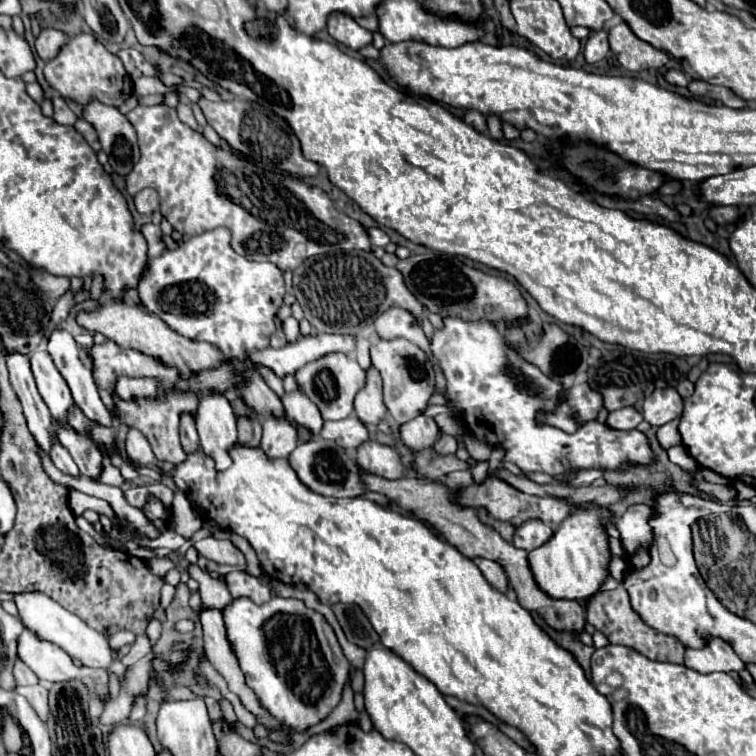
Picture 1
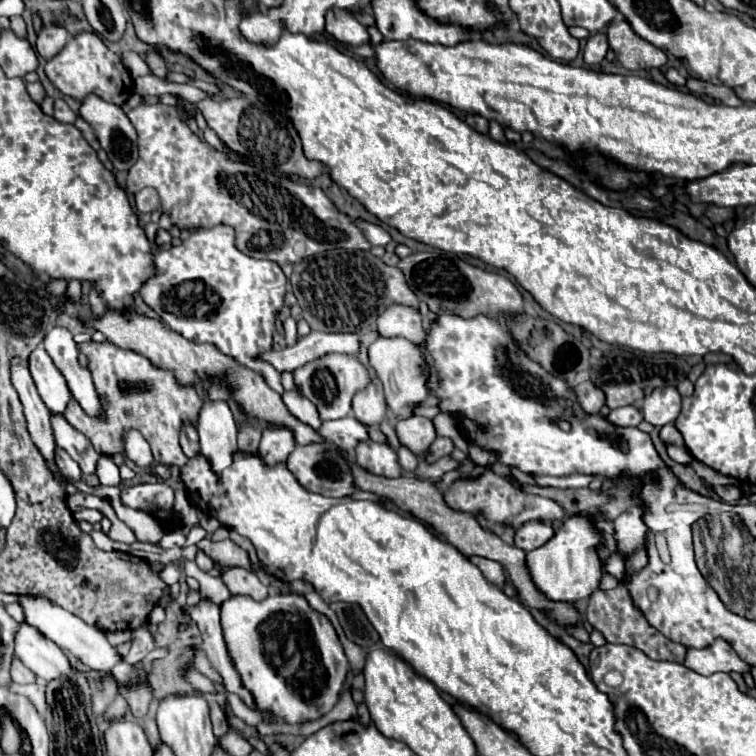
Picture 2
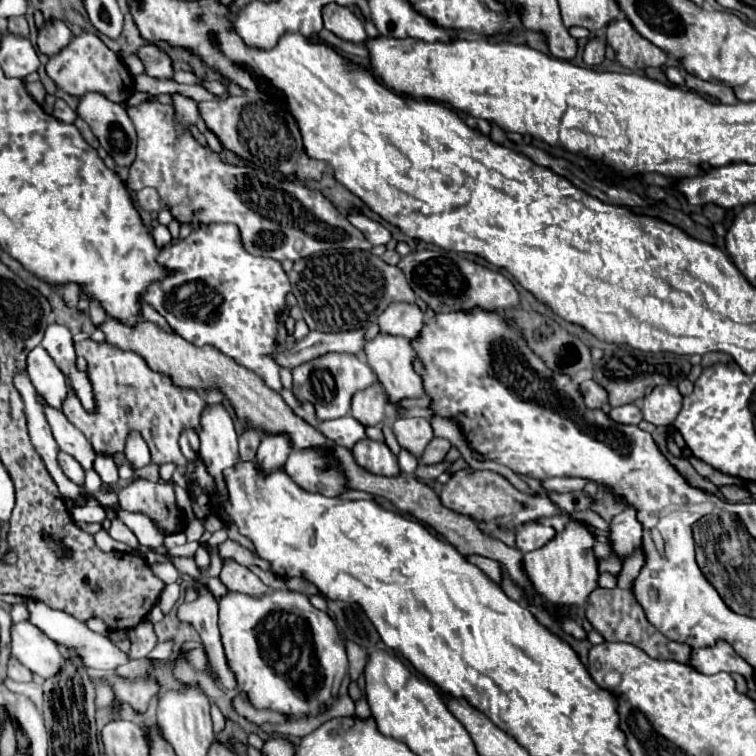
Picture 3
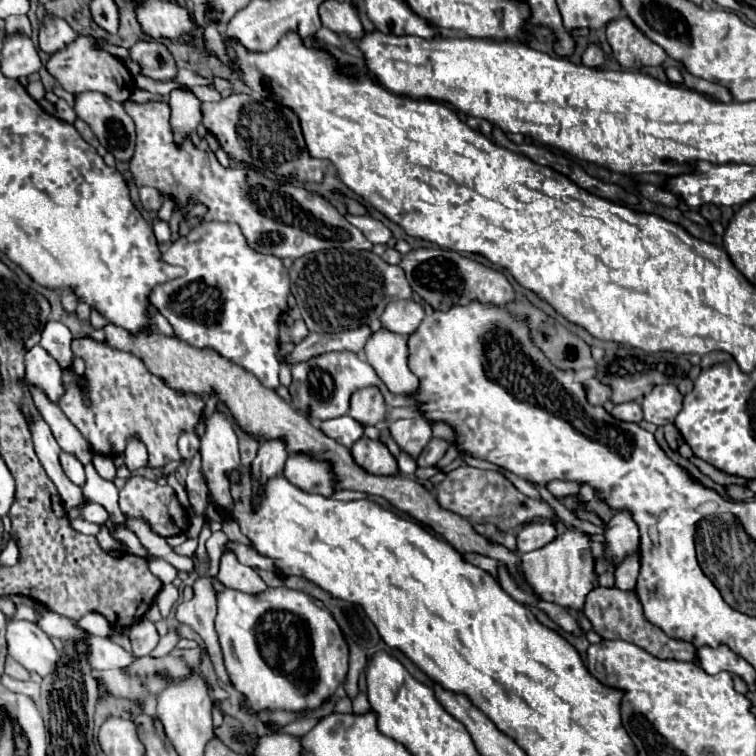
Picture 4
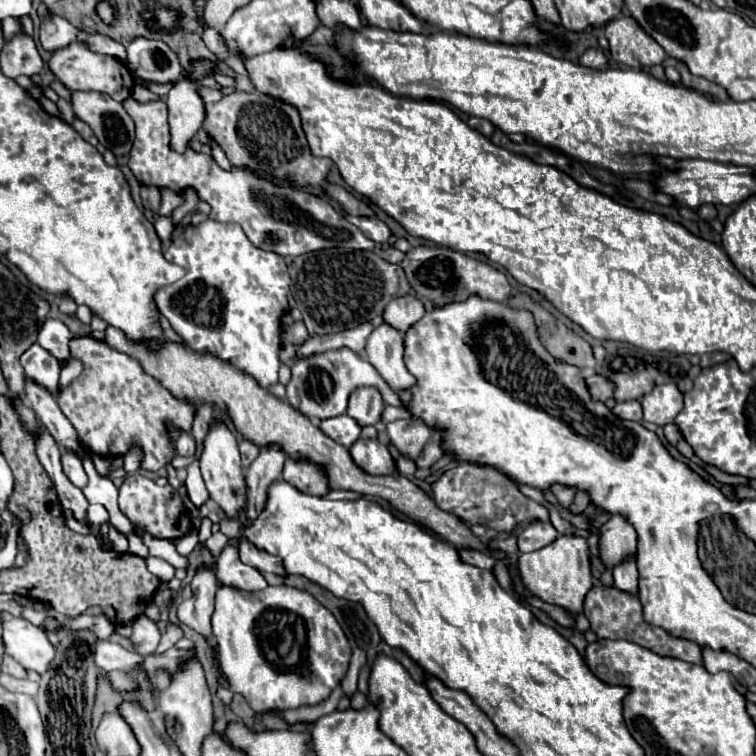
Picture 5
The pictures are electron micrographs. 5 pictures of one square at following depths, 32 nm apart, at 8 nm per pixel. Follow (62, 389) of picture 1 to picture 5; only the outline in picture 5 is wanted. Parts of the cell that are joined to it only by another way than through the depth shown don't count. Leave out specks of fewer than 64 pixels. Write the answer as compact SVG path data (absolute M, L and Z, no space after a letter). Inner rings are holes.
M32 344L22 356L20 362L24 372L30 380L42 384L52 394L58 394L58 376L60 376L60 362L46 352L40 344Z

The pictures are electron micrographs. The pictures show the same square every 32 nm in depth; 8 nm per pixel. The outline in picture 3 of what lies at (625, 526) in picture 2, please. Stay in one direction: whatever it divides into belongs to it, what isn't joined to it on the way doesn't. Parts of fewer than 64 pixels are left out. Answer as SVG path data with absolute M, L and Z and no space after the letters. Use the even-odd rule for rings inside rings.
M626 508L610 522L610 544L612 552L624 560L642 546L642 526L636 520L636 510Z

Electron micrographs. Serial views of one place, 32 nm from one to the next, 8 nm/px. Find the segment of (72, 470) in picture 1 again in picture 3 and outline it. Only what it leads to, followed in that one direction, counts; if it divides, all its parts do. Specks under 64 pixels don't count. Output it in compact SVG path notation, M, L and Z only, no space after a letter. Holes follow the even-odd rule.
M60 452L60 454L58 454L58 464L62 466L62 470L66 472L66 476L68 476L74 484L78 484L78 486L84 484L84 468L82 468L70 454Z

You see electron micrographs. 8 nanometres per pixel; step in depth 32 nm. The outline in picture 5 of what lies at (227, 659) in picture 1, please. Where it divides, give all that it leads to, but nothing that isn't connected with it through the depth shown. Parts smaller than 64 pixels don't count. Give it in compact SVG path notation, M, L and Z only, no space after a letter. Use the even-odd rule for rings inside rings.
M200 566L190 582L192 598L178 604L178 618L182 624L200 632L208 642L214 644L210 618L214 612L214 594L218 590L218 578L210 566Z

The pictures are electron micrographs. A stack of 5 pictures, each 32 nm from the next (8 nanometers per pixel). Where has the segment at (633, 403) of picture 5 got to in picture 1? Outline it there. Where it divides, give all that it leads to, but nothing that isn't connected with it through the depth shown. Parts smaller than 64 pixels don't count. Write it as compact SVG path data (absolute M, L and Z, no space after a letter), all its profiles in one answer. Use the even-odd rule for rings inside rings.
M626 406L626 408L610 412L606 422L608 422L608 426L612 426L616 430L632 430L642 422L642 414L636 408Z

